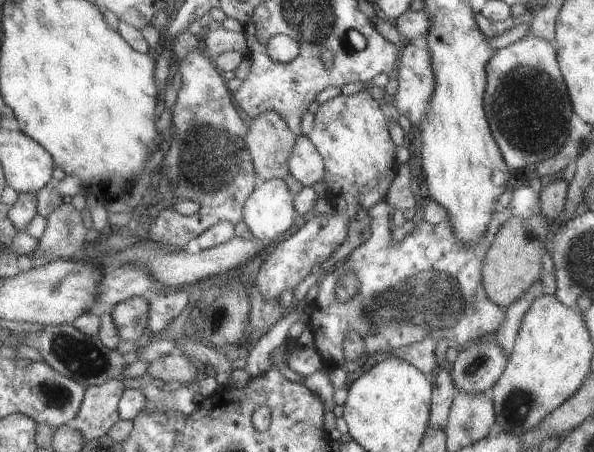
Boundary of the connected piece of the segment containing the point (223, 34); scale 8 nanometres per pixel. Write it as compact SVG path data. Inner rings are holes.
M224 25L211 32L205 32L203 40L203 45L214 60L226 52L240 52L246 57L251 55L249 36L245 32L232 31Z

